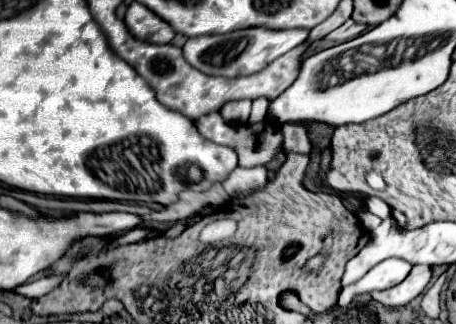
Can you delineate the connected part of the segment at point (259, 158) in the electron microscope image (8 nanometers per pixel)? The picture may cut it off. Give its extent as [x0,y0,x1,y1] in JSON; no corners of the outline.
[195,113,283,167]

